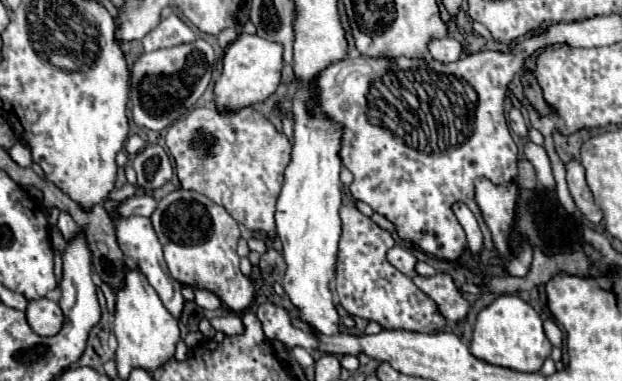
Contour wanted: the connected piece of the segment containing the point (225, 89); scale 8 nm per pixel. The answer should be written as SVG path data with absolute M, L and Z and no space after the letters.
M241 33L227 49L223 57L223 73L219 81L215 83L215 101L221 111L227 109L239 109L245 105L251 105L255 101L267 99L271 93L281 83L281 69L283 69L283 59L281 59L283 47L279 43L271 43L269 39L249 33Z

